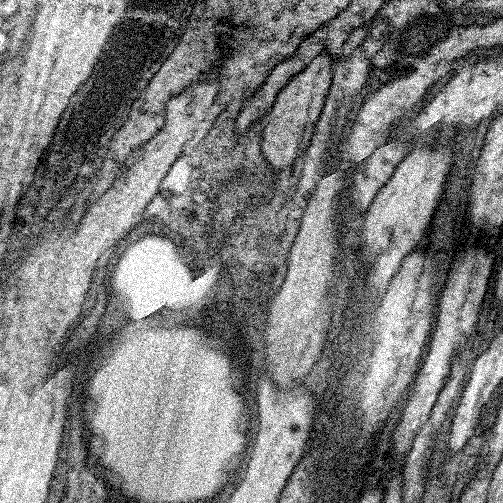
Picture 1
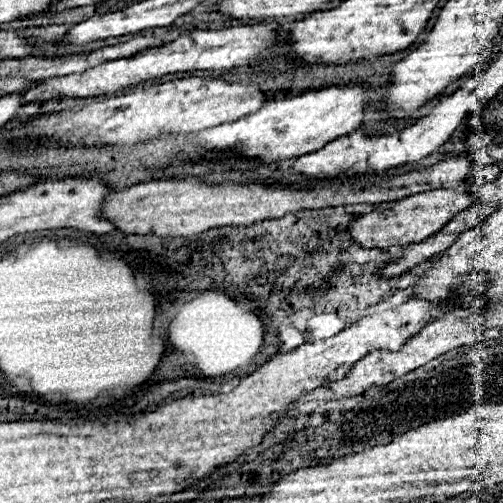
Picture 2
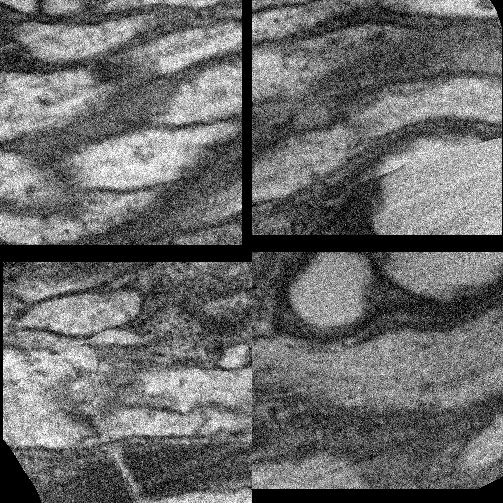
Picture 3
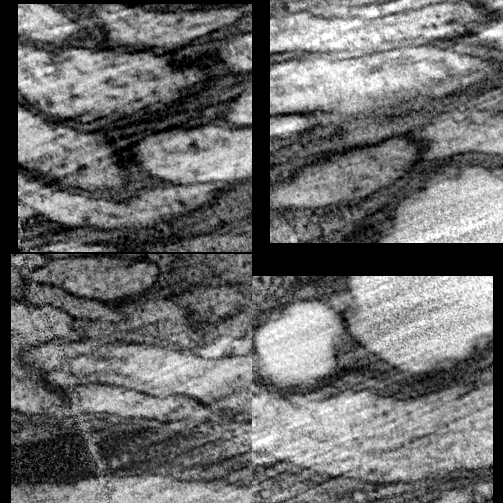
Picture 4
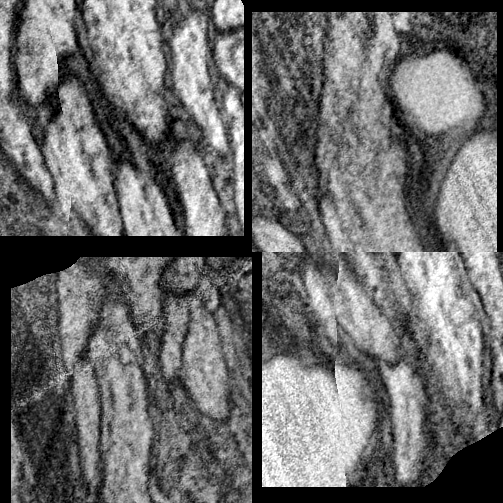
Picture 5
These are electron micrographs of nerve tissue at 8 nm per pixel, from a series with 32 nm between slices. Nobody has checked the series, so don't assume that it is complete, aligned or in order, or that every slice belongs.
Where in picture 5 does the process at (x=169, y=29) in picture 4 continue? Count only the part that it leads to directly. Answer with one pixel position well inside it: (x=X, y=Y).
(x=191, y=83)

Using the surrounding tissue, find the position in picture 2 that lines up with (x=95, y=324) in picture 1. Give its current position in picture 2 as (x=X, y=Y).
(x=165, y=383)

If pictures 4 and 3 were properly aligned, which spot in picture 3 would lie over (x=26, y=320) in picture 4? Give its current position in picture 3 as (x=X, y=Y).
(x=17, y=367)

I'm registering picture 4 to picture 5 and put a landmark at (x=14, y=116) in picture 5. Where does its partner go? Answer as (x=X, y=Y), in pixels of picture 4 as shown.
(x=143, y=206)

